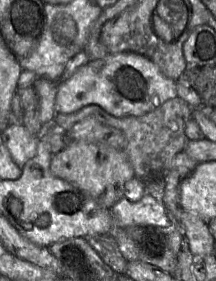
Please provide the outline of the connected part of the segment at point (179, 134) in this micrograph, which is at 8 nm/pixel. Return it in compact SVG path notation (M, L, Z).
M175 97L144 115L115 117L100 106L91 104L70 114L57 113L54 121L65 132L86 118L94 118L107 126L121 130L127 141L123 151L134 169L135 177L146 186L146 181L150 181L151 178L163 178L170 170L176 154L184 150L188 141L185 127L192 119L193 109L184 100Z

